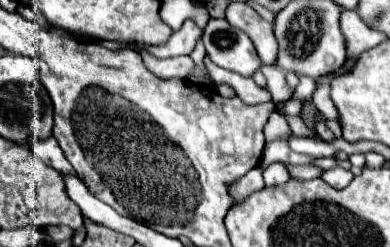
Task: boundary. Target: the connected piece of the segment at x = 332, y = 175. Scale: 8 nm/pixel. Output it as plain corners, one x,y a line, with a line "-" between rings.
333,168
333,170
325,170
323,174
321,174
321,178
327,182
327,184
331,184
333,188
345,188
351,180
353,180
353,172
349,172
349,170
343,170
343,168

